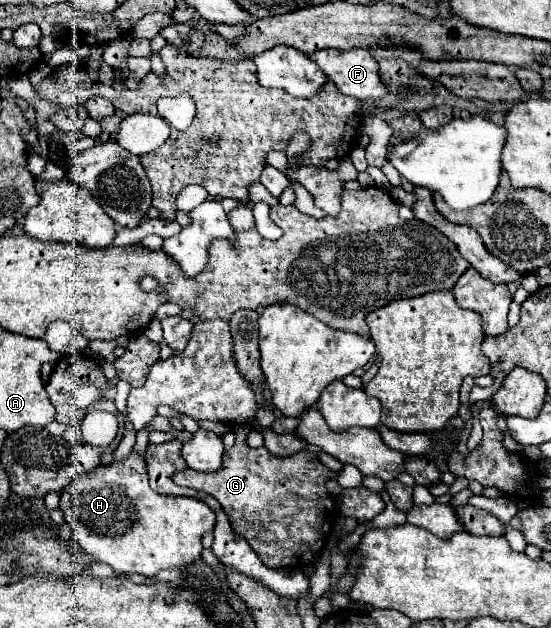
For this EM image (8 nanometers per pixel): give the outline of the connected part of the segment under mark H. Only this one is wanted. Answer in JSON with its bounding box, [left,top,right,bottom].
[60,453,216,577]

